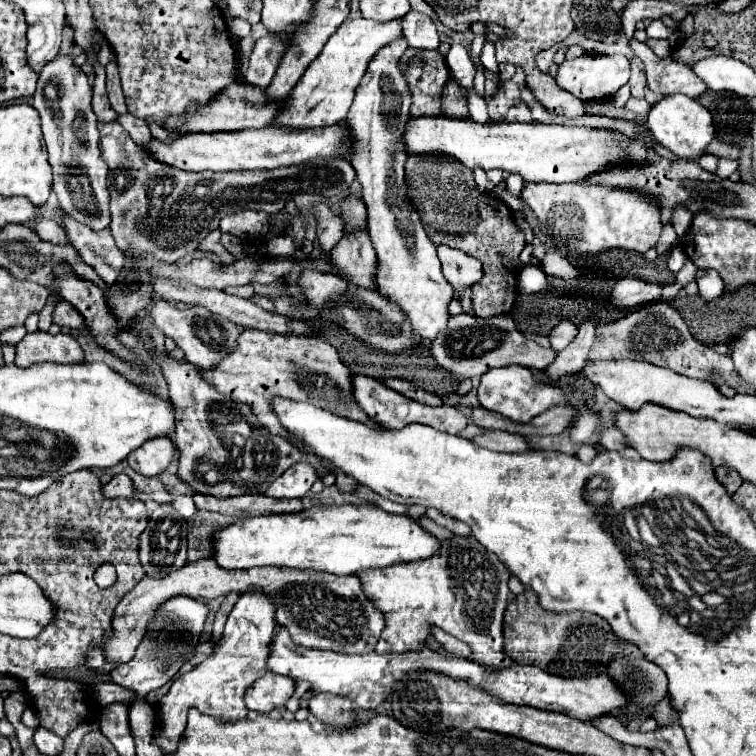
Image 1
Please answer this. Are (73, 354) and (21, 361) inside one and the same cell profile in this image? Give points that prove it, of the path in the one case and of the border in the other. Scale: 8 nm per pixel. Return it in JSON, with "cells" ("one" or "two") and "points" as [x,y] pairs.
{"cells":"one","points":[[62,359],[25,357]]}

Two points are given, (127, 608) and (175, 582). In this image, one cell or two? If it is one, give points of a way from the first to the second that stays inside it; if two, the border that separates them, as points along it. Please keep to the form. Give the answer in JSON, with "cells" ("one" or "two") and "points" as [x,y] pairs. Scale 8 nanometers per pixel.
{"cells":"one","points":[[153,600]]}

